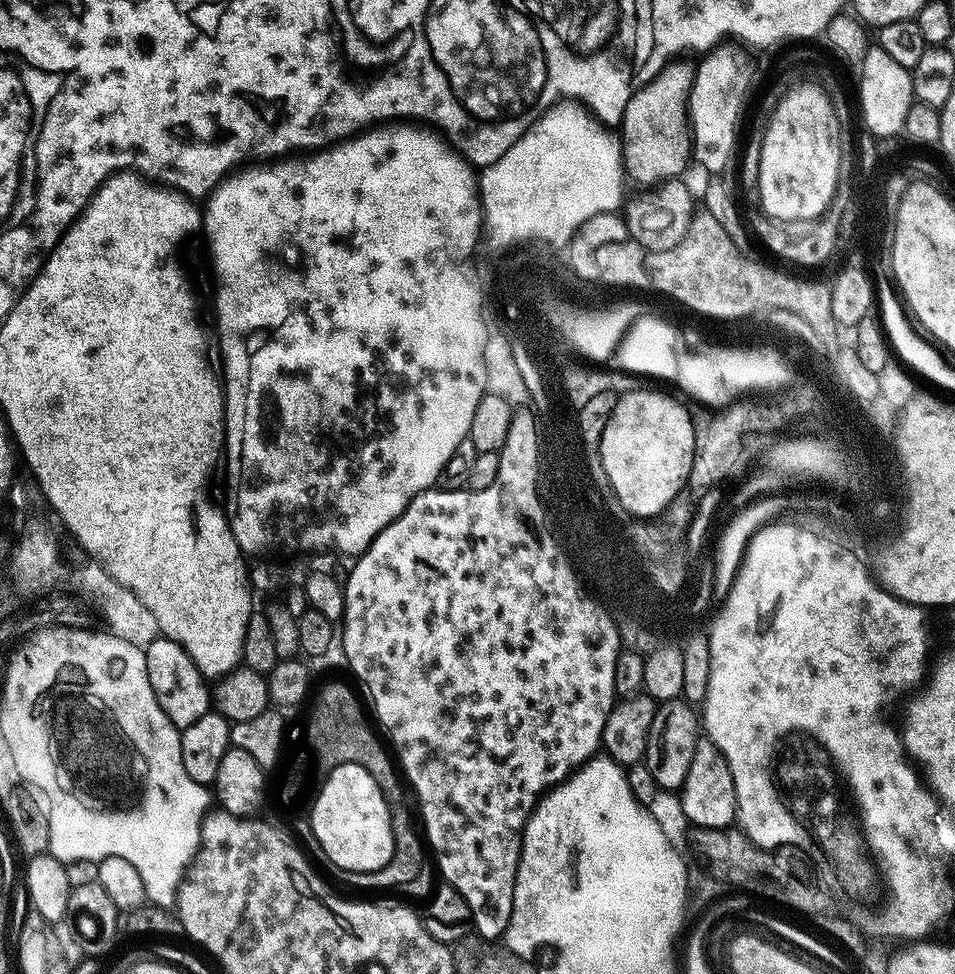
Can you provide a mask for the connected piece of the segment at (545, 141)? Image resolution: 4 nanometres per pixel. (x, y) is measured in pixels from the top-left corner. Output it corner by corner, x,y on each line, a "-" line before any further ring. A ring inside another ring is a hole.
561,102
553,104
548,111
543,112
540,117
522,134
522,138
518,138
518,142
514,142
514,146
510,146
510,150
506,150
506,154
502,154
502,158
498,158
498,162
494,162
489,168
483,169
478,176
478,191
480,193
480,207
482,209
482,235
486,238
494,238
495,240
510,241
524,240
526,238
542,238
544,240
565,241
569,245
573,243
576,231
579,230
584,223
590,218
594,218
594,214
602,214
603,212
616,212
619,204
625,203
624,200
624,184
626,185
626,177
624,174
624,157
622,155
622,144
615,135
612,136
600,122
584,107
583,104
575,102

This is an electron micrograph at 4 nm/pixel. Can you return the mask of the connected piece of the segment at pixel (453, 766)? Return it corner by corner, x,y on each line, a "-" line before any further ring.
527,418
512,421
504,447
499,451
500,465
494,486
477,492
439,492
439,487
433,486
426,492
420,492
408,503
397,520
387,524
372,539
371,548
360,553
355,561
356,569
349,574
348,580
343,581
342,640
344,636
344,656
348,659
348,668
364,683
364,688
372,699
372,708
376,711
375,723
380,723
388,731
395,759
406,780
408,775
408,780
420,799
420,816
424,819
422,832
431,851
432,848
436,851
436,864
444,875
443,879
452,884
454,890
462,894
462,898
466,898
475,935
493,942
503,937
510,922
516,871
520,866
522,833
528,819
532,817
532,811
545,793
563,784
601,751
606,718
612,713
618,700
614,690
614,666
622,651
619,631
609,609
603,603
595,604
580,589
581,577
577,569
568,565
569,557
565,549
558,543
555,535
552,537
548,533
549,521
536,505
532,491
536,463
533,426
534,422

